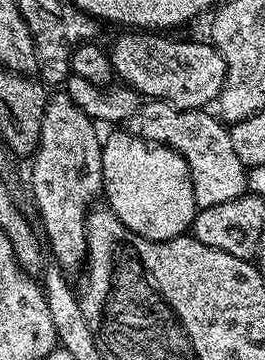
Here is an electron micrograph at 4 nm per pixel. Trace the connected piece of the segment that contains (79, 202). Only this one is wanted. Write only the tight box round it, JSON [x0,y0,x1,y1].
[31,92,103,275]

